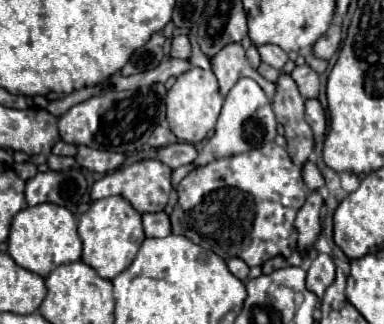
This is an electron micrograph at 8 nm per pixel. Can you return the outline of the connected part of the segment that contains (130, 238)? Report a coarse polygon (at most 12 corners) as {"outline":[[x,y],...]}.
{"outline":[[123,198],[95,200],[79,218],[81,260],[115,278],[145,240]]}

